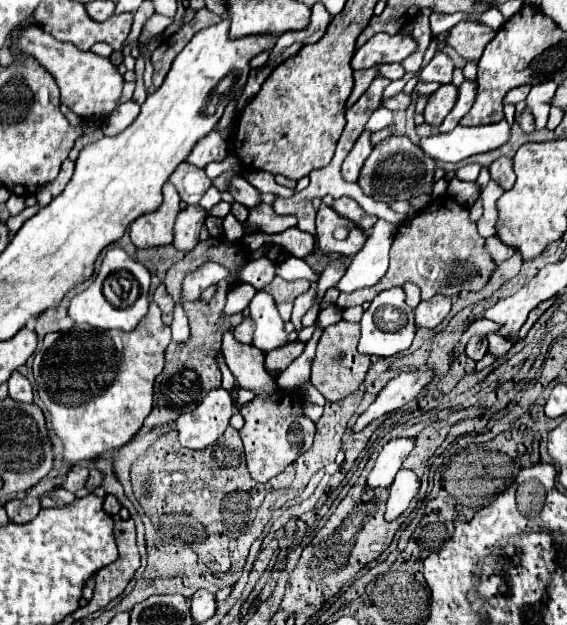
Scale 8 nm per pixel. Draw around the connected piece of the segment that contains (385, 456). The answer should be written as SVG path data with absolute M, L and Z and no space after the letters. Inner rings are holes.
M399 436L389 440L383 450L379 452L379 458L371 470L371 474L367 476L367 484L369 486L391 486L395 474L399 472L403 460L407 458L407 454L413 450L415 446L415 438L407 438L407 436Z

